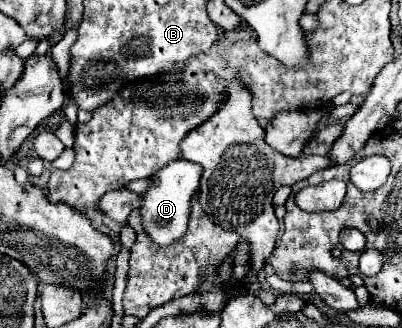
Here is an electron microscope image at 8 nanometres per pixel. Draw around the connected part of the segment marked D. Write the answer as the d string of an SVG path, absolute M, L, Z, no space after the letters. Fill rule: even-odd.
M175 160L173 164L167 164L165 168L161 168L161 172L155 172L151 176L151 186L141 200L141 218L145 224L145 232L149 232L149 236L157 244L169 246L173 240L185 234L187 220L189 220L189 202L195 190L199 188L201 172L203 172L201 164L197 162Z

